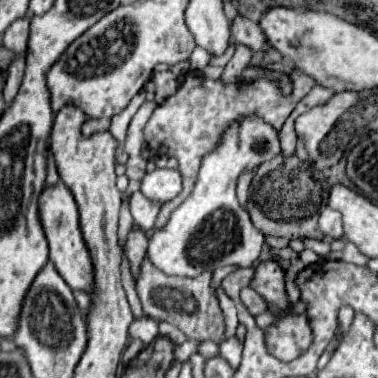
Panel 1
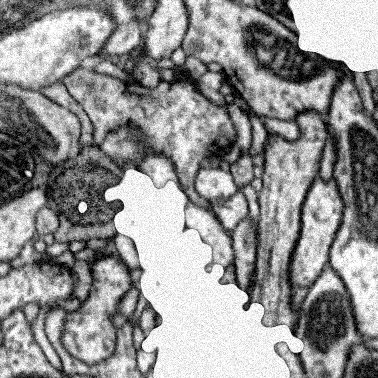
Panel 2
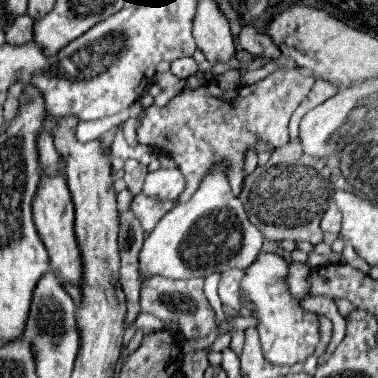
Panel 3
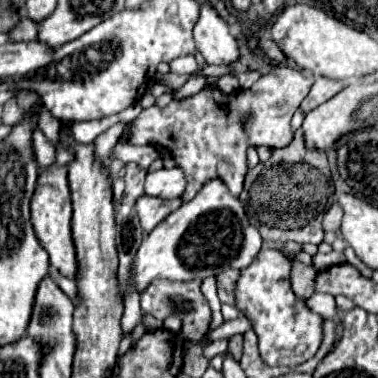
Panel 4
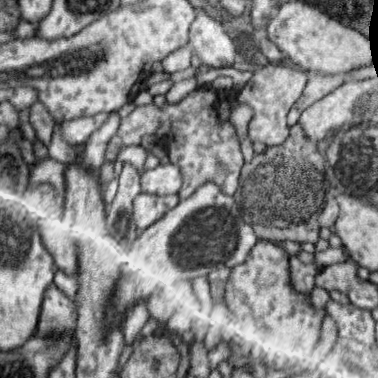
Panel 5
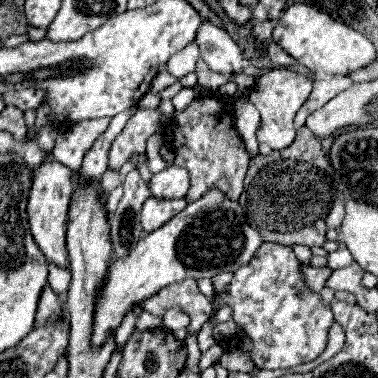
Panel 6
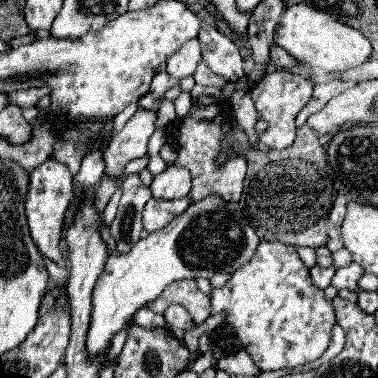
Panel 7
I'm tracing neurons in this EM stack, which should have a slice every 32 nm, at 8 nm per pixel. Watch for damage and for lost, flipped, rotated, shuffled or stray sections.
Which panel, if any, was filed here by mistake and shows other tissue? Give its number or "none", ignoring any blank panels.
none

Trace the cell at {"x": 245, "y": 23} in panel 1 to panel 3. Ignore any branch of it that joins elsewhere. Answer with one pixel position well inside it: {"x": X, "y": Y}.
{"x": 257, "y": 43}

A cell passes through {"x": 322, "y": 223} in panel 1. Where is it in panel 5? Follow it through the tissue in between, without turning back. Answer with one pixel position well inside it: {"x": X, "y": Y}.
{"x": 328, "y": 219}

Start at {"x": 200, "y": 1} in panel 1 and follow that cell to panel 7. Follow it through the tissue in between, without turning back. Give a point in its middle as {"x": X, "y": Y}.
{"x": 220, "y": 54}

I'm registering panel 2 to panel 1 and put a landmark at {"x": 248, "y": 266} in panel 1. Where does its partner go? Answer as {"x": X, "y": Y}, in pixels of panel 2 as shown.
{"x": 129, "y": 266}

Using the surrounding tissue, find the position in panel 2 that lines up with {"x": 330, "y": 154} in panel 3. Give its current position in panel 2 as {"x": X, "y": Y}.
{"x": 47, "y": 154}

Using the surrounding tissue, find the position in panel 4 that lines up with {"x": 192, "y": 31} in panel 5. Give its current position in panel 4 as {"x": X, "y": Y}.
{"x": 197, "y": 34}

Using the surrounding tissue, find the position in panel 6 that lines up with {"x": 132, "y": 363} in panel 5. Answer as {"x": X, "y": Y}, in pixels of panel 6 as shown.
{"x": 127, "y": 360}

